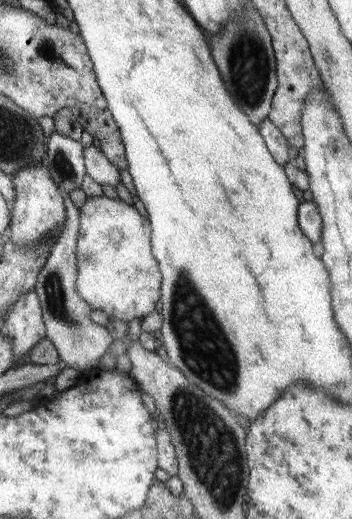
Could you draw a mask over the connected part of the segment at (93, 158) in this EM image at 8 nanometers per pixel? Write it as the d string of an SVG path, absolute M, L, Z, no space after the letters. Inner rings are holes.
M92 144L84 148L84 163L87 174L97 184L117 188L117 183L121 182L119 168L111 164L99 147Z

